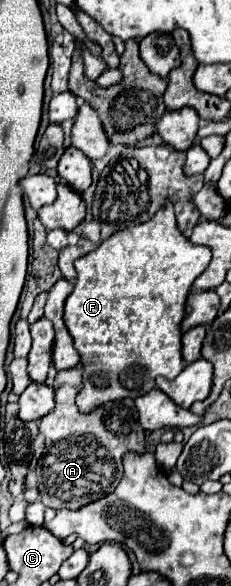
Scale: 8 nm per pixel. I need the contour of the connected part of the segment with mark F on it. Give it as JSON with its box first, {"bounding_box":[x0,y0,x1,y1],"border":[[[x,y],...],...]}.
{"bounding_box":[65,203,211,413],"border":[[[167,203],[161,211],[157,211],[151,221],[135,225],[135,227],[127,227],[119,233],[113,233],[109,239],[101,241],[95,251],[91,251],[91,253],[87,253],[87,255],[83,255],[81,259],[75,261],[77,279],[75,279],[75,287],[73,287],[71,295],[65,301],[65,325],[71,333],[71,337],[73,337],[73,347],[77,349],[81,363],[83,363],[83,389],[77,395],[77,407],[79,407],[81,413],[89,413],[89,411],[93,411],[93,409],[97,409],[97,407],[101,407],[109,401],[117,401],[117,399],[125,399],[125,397],[135,399],[139,395],[145,395],[149,389],[155,387],[155,377],[159,377],[159,375],[163,375],[165,379],[175,379],[175,375],[185,367],[185,361],[181,357],[181,331],[179,331],[179,325],[181,325],[183,315],[185,315],[185,301],[187,301],[187,295],[189,295],[193,281],[201,275],[201,271],[205,271],[209,261],[211,261],[211,249],[201,247],[201,245],[193,245],[177,229],[171,203]]]}

